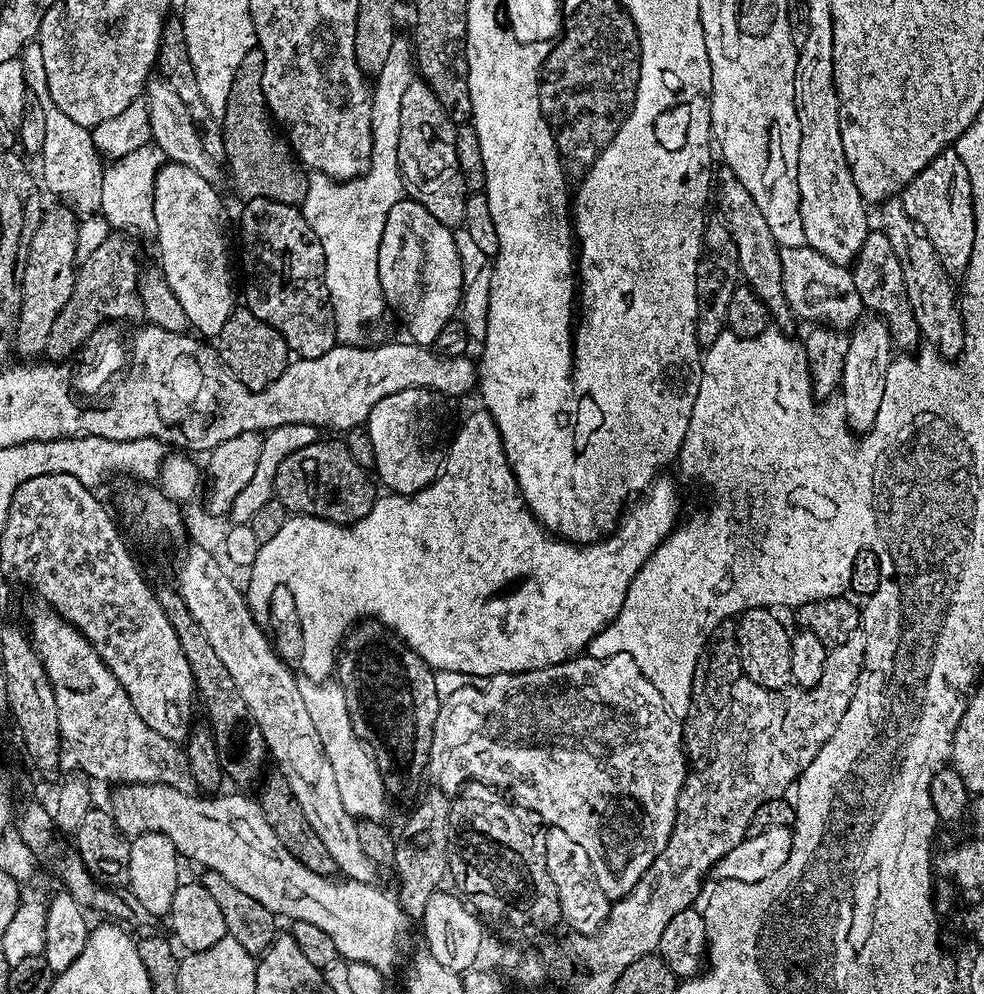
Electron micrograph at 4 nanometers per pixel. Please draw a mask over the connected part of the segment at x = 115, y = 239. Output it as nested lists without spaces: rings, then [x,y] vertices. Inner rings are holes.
[[[111,234],[85,260],[79,261],[76,269],[74,290],[70,294],[70,302],[62,306],[64,312],[84,312],[84,308],[92,308],[92,312],[100,312],[92,324],[107,324],[118,320],[136,320],[144,316],[144,307],[140,301],[138,281],[142,268],[136,265],[136,248],[120,234]]]

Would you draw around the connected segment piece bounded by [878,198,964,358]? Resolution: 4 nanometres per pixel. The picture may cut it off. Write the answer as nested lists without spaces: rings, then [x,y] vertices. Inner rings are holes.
[[[889,198],[879,205],[879,227],[890,238],[890,246],[894,246],[894,255],[902,266],[902,274],[906,274],[906,298],[910,298],[910,306],[914,310],[914,322],[918,322],[921,337],[945,358],[959,357],[964,351],[964,315],[960,312],[958,288],[953,277],[942,266],[938,258],[938,250],[934,250],[934,242],[926,238],[926,234],[910,218],[906,212],[903,199]]]

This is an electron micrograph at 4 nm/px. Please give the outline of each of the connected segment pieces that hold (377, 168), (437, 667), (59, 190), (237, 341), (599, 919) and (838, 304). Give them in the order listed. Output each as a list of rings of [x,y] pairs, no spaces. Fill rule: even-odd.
[[[397,38],[390,47],[386,66],[374,80],[372,92],[372,157],[368,170],[352,180],[331,180],[320,172],[312,172],[308,177],[308,189],[302,205],[306,222],[322,242],[326,262],[326,286],[328,297],[332,299],[332,313],[336,323],[336,339],[340,344],[359,345],[364,336],[364,327],[371,320],[386,312],[382,286],[378,282],[378,246],[382,242],[382,230],[386,230],[386,214],[394,210],[399,200],[405,199],[404,183],[398,166],[398,138],[402,130],[402,94],[414,79],[414,48],[403,38]]]
[[[477,410],[477,412],[472,412],[464,421],[460,424],[460,429],[456,432],[456,437],[452,440],[452,445],[449,446],[448,452],[446,448],[446,455],[442,460],[442,467],[440,470],[440,475],[437,476],[436,481],[433,484],[426,486],[421,492],[416,492],[412,496],[398,496],[395,494],[384,494],[377,499],[376,505],[370,510],[370,514],[366,514],[362,519],[355,520],[352,524],[335,524],[329,520],[320,520],[317,516],[306,516],[303,514],[292,514],[289,515],[287,522],[282,526],[282,530],[278,530],[278,534],[274,534],[274,538],[263,541],[260,545],[260,549],[257,552],[257,557],[254,558],[254,562],[251,566],[252,573],[250,574],[250,586],[246,591],[246,599],[248,601],[248,607],[253,610],[259,610],[259,608],[267,609],[272,603],[272,595],[274,590],[280,584],[286,585],[287,588],[292,589],[294,598],[296,599],[296,613],[300,619],[300,639],[302,641],[299,649],[298,655],[300,655],[300,668],[299,671],[303,673],[305,677],[311,678],[313,680],[319,680],[321,682],[327,681],[328,676],[337,671],[338,668],[338,653],[342,648],[342,641],[348,634],[348,629],[353,627],[357,622],[363,621],[365,618],[371,618],[373,621],[387,624],[405,644],[409,644],[411,648],[418,655],[424,659],[427,664],[431,666],[437,673],[443,674],[443,672],[457,672],[460,676],[481,676],[481,678],[487,678],[493,676],[494,674],[506,674],[507,672],[525,672],[526,670],[538,670],[539,668],[545,668],[548,664],[560,664],[563,660],[567,660],[577,654],[583,653],[589,642],[603,630],[603,628],[610,623],[611,620],[615,620],[616,615],[622,610],[622,602],[626,602],[626,590],[630,590],[630,582],[634,582],[634,574],[638,574],[638,570],[642,568],[644,563],[648,560],[650,554],[653,550],[664,541],[668,535],[672,533],[673,528],[676,527],[678,523],[678,517],[676,515],[680,512],[680,496],[676,493],[676,488],[671,484],[670,481],[664,480],[665,478],[660,478],[653,483],[652,487],[648,489],[647,493],[641,495],[639,499],[635,502],[629,503],[627,505],[626,511],[621,515],[615,529],[608,533],[607,536],[594,541],[592,544],[574,544],[570,540],[565,540],[563,538],[557,538],[553,533],[549,532],[539,520],[534,518],[534,514],[529,508],[524,504],[524,499],[520,493],[520,487],[518,482],[514,478],[512,473],[512,467],[510,462],[506,458],[504,453],[504,447],[502,446],[502,438],[500,437],[500,431],[498,426],[494,422],[494,418],[491,414],[483,410]]]
[[[36,42],[36,56],[40,56],[40,64],[36,64],[36,84],[28,84],[28,91],[35,94],[45,115],[45,137],[40,153],[42,160],[40,180],[43,189],[58,196],[61,199],[59,201],[75,212],[77,217],[97,214],[100,212],[102,202],[102,178],[105,169],[98,144],[94,141],[91,129],[71,121],[55,106],[47,85],[46,66],[43,65],[42,48],[38,42]]]
[[[247,306],[233,307],[230,318],[226,318],[222,330],[214,338],[214,347],[220,360],[242,386],[251,392],[262,390],[285,372],[290,363],[290,353],[282,334],[274,330],[262,318],[255,316]]]
[[[549,827],[547,831],[542,836],[542,847],[546,854],[546,870],[550,870],[554,890],[558,890],[560,919],[573,928],[573,933],[595,934],[608,916],[610,901],[606,894],[602,894],[602,886],[596,884],[590,857],[563,830]]]
[[[808,245],[781,248],[780,261],[783,293],[797,319],[808,320],[810,324],[826,323],[841,330],[851,329],[860,322],[866,309],[849,267],[830,262]]]

